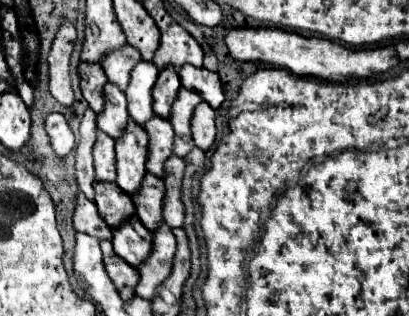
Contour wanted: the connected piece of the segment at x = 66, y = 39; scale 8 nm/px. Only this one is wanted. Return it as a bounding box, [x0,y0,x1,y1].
[48,22,78,104]

